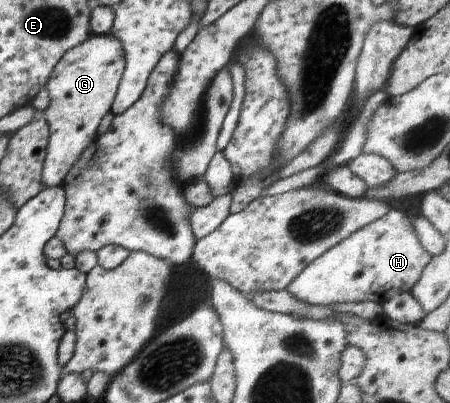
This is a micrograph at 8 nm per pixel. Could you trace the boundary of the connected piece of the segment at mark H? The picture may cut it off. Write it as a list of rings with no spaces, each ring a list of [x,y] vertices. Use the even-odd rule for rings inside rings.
[[[390,209],[388,214],[378,220],[367,224],[336,246],[327,250],[322,256],[315,258],[298,276],[285,288],[294,298],[309,305],[342,304],[342,302],[372,302],[384,303],[391,296],[410,293],[412,286],[422,276],[424,268],[430,262],[431,254],[424,250],[418,240],[418,234],[412,226],[412,220],[404,212]]]

